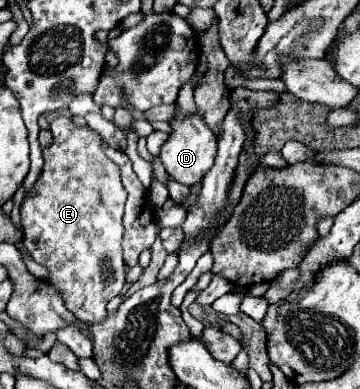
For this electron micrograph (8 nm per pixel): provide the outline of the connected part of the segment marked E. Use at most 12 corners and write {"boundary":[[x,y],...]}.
{"boundary":[[51,122],[25,246],[77,320],[125,284],[127,192],[101,138]]}

